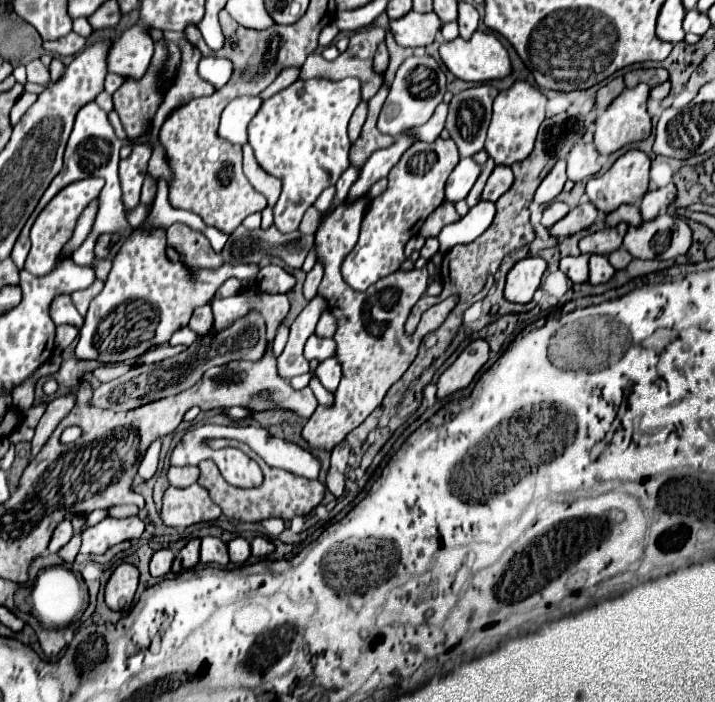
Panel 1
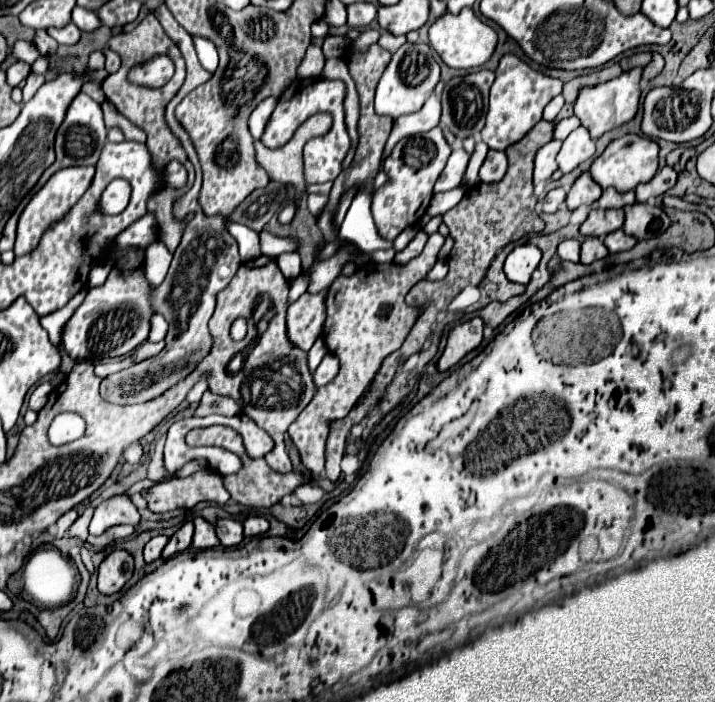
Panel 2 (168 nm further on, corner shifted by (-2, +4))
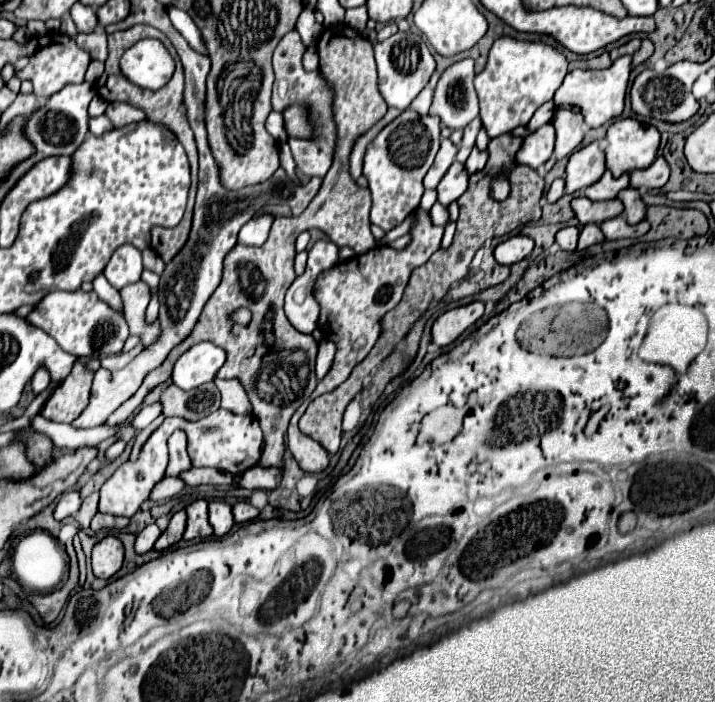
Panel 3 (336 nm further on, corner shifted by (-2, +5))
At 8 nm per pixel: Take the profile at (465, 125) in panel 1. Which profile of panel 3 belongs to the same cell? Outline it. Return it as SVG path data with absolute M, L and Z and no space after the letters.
M471 58L449 66L435 88L429 114L439 116L443 126L449 130L463 130L471 120L479 116L473 80L475 64Z

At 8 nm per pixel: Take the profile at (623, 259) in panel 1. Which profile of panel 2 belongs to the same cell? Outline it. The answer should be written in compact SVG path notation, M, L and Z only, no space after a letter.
M617 229L617 231L609 233L609 237L605 237L603 243L605 243L605 247L607 247L611 253L619 253L619 251L631 249L631 247L637 243L637 239L631 237L631 235L625 235L623 229Z

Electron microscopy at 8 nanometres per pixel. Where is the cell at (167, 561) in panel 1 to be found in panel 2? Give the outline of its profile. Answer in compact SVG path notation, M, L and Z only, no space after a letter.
M157 535L157 537L149 539L149 543L145 545L145 561L151 563L151 561L159 559L161 557L161 549L167 545L167 541L169 541L169 537L165 537L165 535Z

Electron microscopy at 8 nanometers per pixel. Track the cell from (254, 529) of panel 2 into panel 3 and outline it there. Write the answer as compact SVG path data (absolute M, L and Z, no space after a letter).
M237 502L233 506L233 516L235 516L235 522L237 524L249 524L249 522L257 520L259 510L253 508L249 502Z

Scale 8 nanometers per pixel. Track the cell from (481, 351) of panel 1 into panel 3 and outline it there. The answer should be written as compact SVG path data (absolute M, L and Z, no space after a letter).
M471 302L439 316L433 324L433 342L439 348L451 346L469 326L473 326L483 316L483 308L485 306L481 302Z

